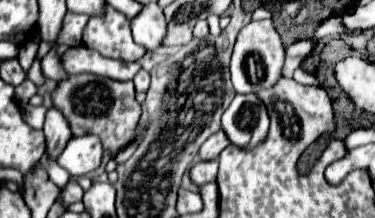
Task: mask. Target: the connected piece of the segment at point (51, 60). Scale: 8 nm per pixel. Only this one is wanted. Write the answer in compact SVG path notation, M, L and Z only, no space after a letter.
M56 46L42 58L42 74L46 78L52 78L54 82L60 82L68 76L64 74L64 70L60 70L60 54L56 54Z

